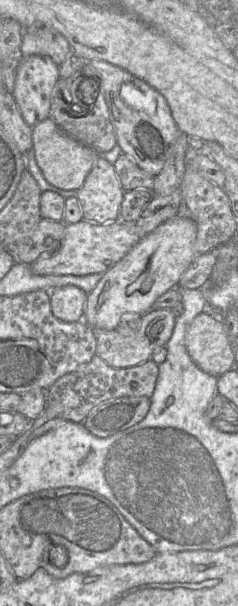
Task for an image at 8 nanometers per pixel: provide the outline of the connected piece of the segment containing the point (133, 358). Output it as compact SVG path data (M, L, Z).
M150 309L142 315L141 325L134 335L123 336L116 330L95 330L95 354L113 368L137 366L151 360L157 348L165 347L173 333L175 320L170 309Z

